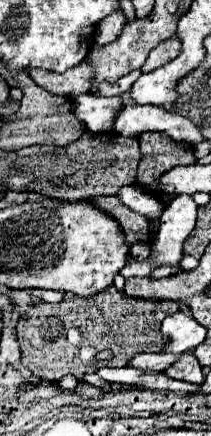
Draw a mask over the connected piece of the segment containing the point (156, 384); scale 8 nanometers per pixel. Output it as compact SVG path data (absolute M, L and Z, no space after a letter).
M101 367L97 375L109 383L123 383L141 389L159 389L159 391L191 391L191 385L185 381L175 381L159 371L143 371L135 367Z

